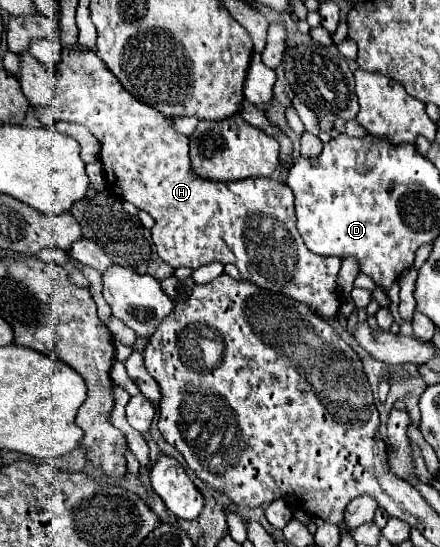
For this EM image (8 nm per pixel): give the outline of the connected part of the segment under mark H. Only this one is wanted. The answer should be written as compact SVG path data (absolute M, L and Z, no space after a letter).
M78 42L70 48L64 46L62 58L52 74L56 78L54 96L46 108L34 108L34 116L44 126L54 126L58 120L84 124L98 138L106 186L120 192L122 200L132 202L156 220L152 228L152 240L156 244L158 256L168 266L186 266L194 270L210 262L234 264L240 270L242 280L254 282L270 292L280 292L294 300L300 300L310 308L318 310L322 316L336 316L342 304L336 290L340 258L320 256L306 248L302 236L296 230L294 196L284 182L278 182L276 176L246 178L238 182L214 182L194 174L188 154L188 138L184 134L178 134L172 122L158 110L136 100L130 92L126 92L120 80L98 58L96 50L86 50Z

